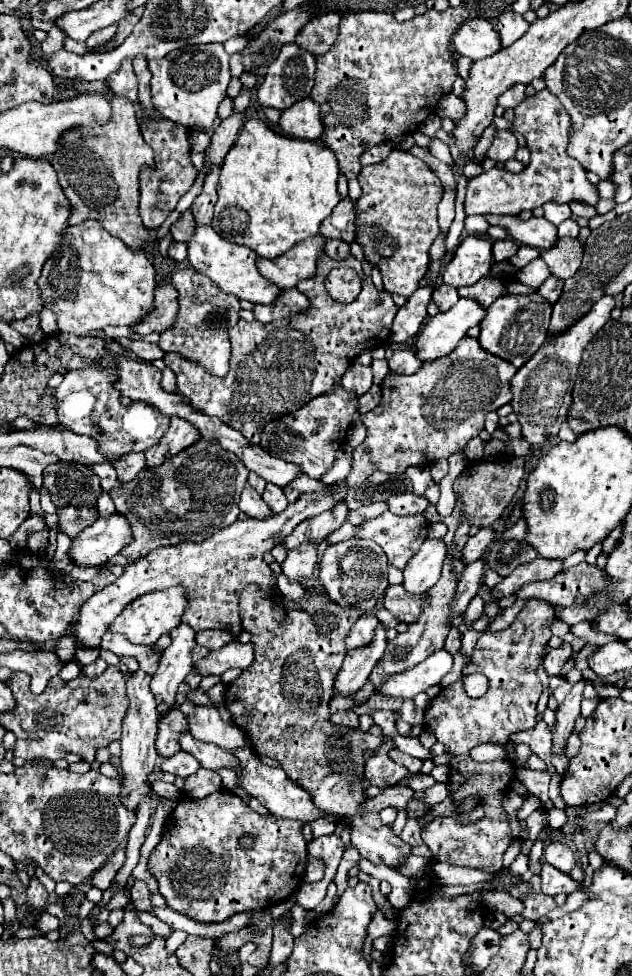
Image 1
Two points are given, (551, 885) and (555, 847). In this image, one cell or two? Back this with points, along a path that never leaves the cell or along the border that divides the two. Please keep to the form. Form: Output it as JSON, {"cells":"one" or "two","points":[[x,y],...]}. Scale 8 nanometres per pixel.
{"cells":"two","points":[[546,862],[549,865],[554,866],[554,868],[560,870],[560,872],[565,872],[566,874],[569,874]]}

